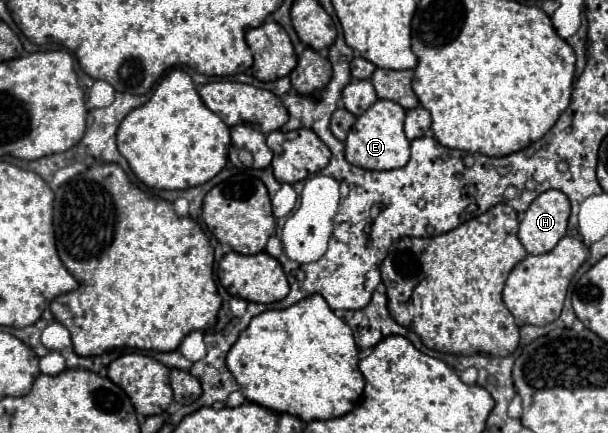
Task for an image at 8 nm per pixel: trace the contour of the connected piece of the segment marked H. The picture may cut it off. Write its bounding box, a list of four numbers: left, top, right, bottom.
[518,190,570,254]

